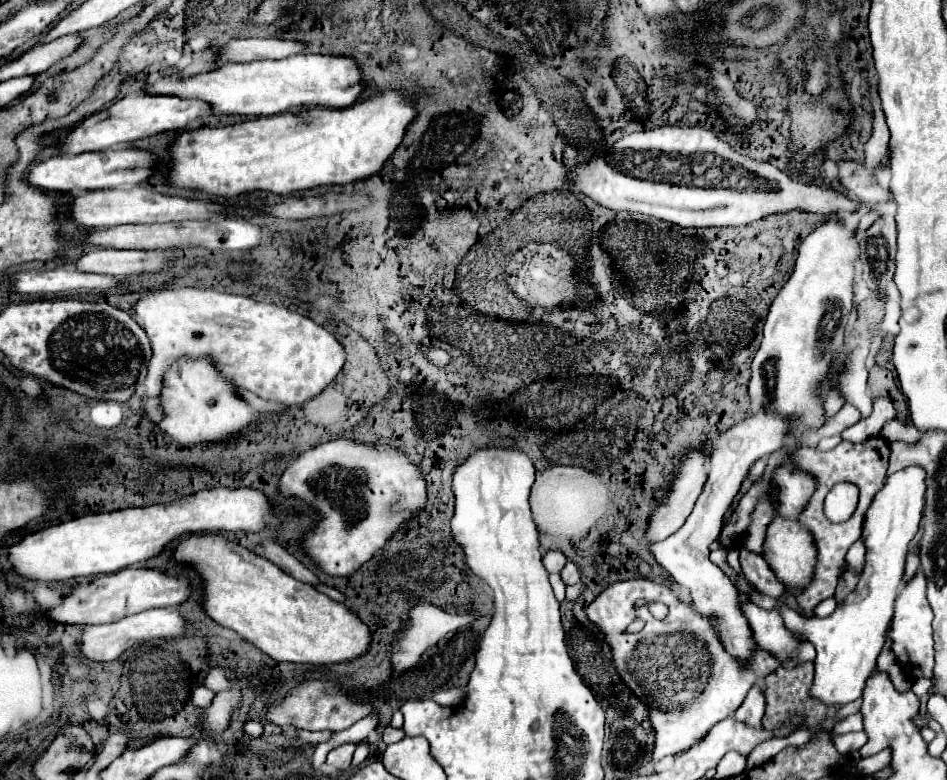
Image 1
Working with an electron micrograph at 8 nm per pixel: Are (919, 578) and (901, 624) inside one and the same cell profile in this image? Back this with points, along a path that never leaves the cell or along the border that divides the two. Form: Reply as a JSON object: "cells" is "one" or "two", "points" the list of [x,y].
{"cells":"one","points":[[905,624]]}

